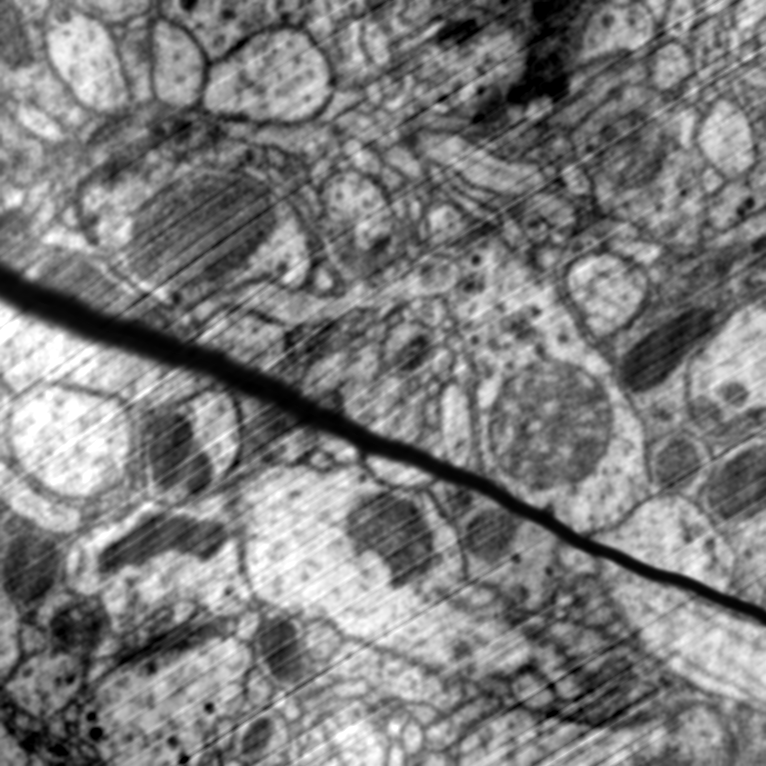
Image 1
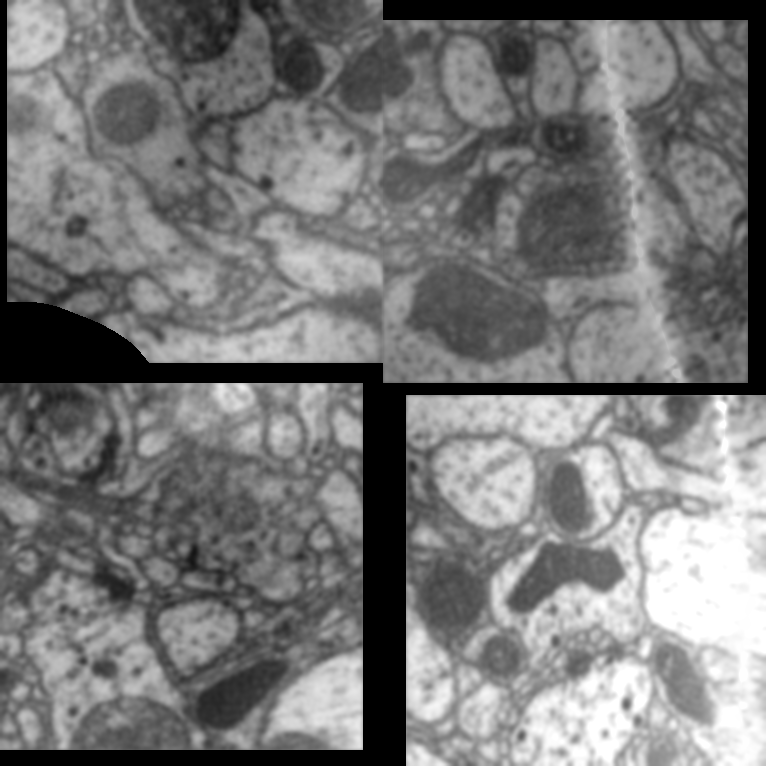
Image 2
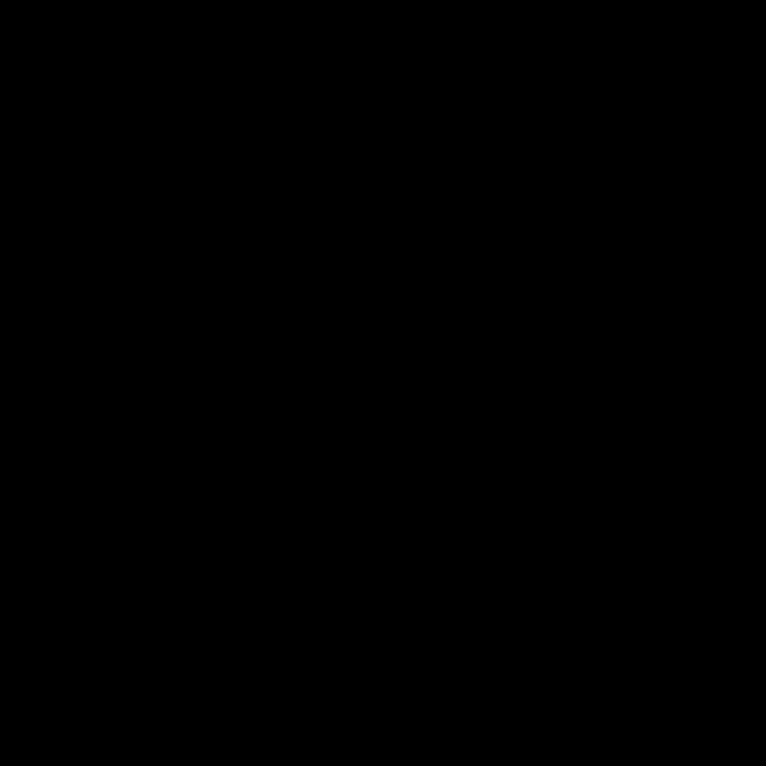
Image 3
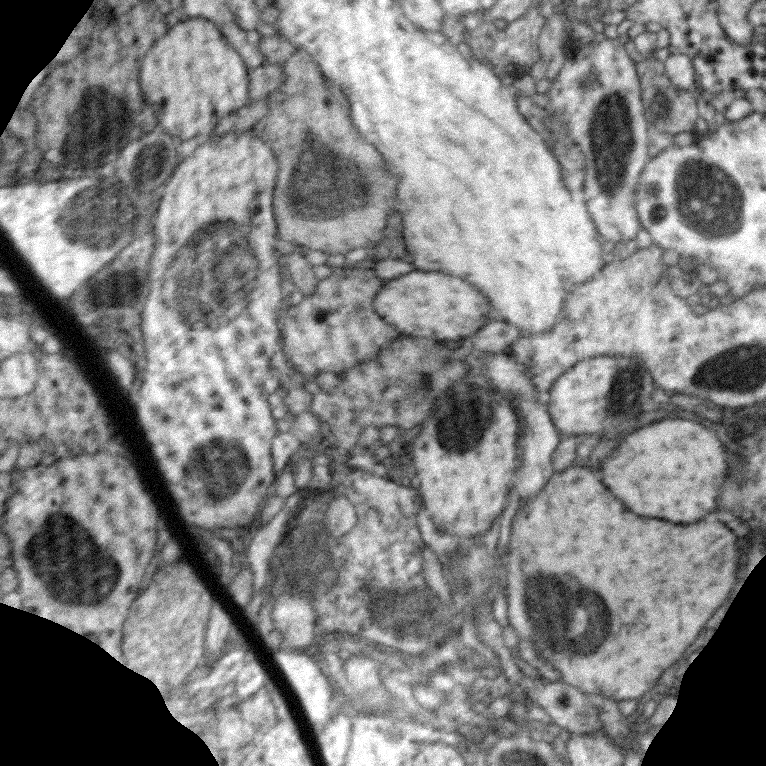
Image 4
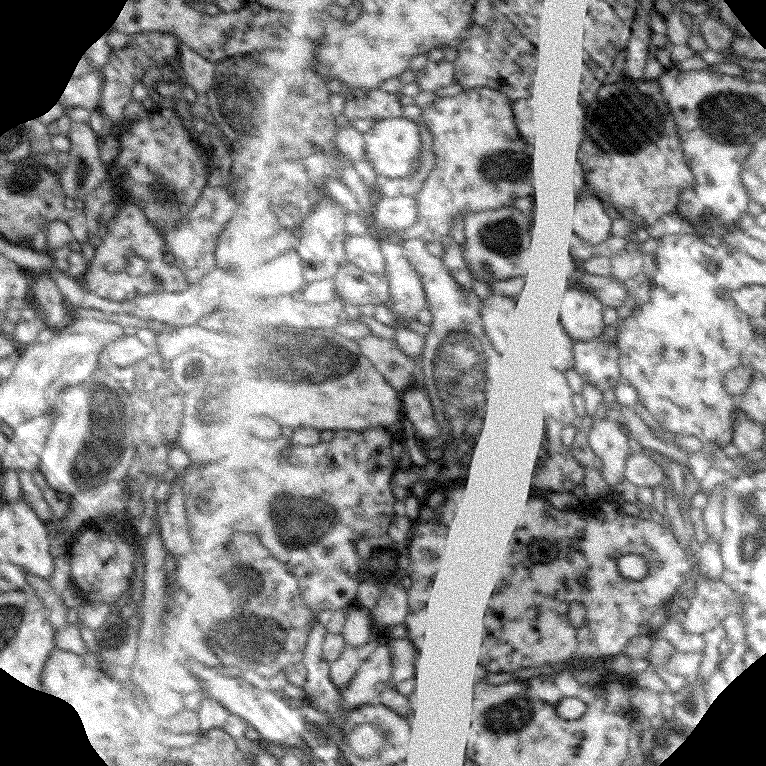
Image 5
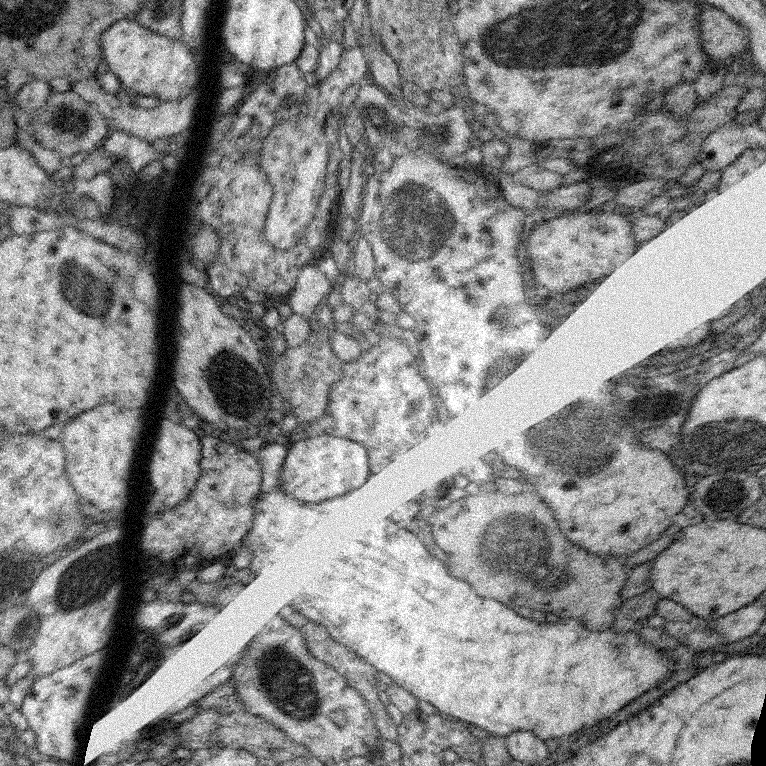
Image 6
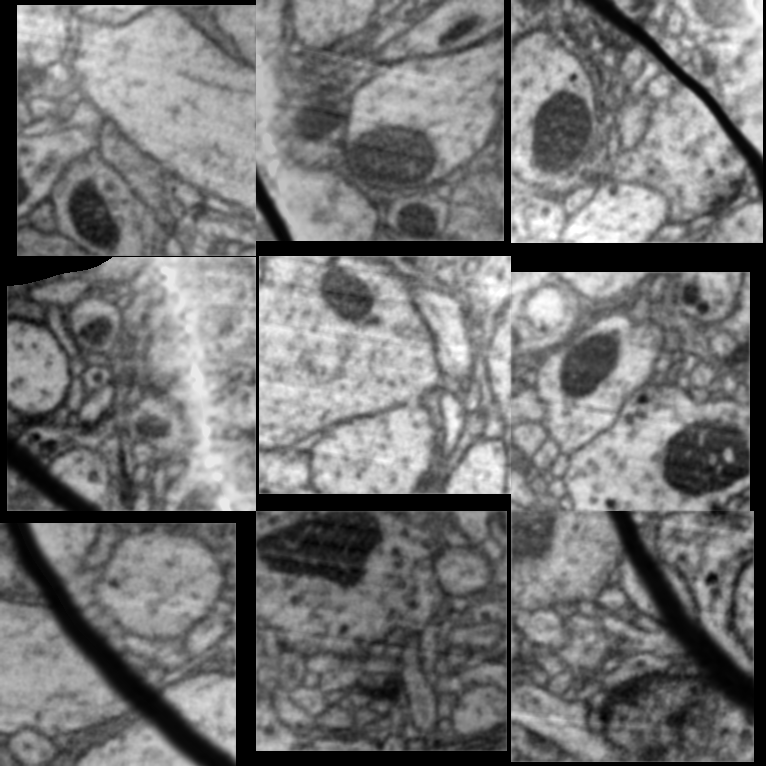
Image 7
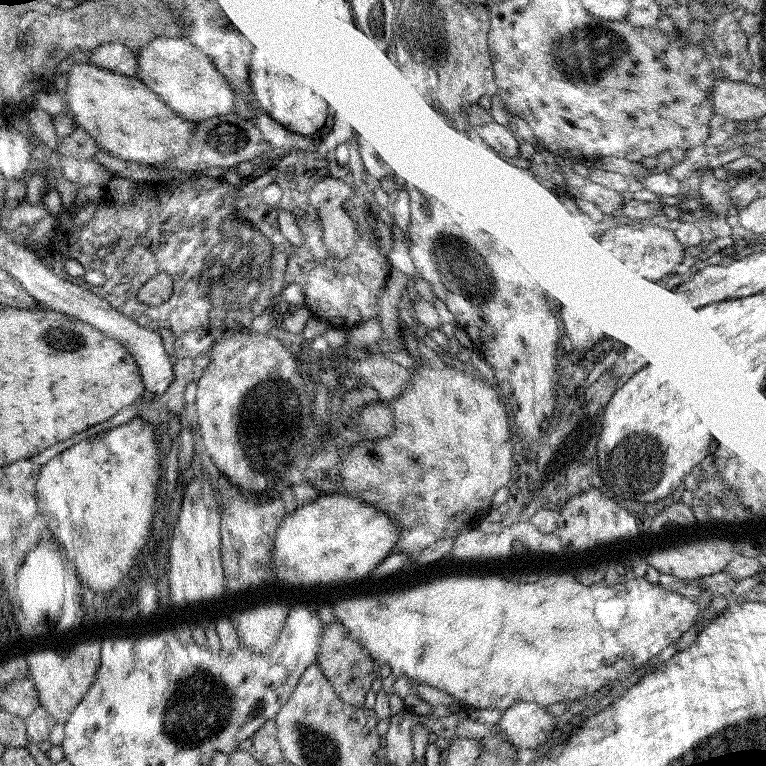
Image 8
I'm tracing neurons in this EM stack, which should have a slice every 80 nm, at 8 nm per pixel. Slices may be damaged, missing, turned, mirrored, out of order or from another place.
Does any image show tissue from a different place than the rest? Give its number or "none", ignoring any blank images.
5

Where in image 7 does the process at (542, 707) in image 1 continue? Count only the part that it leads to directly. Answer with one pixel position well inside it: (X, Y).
(35, 751)

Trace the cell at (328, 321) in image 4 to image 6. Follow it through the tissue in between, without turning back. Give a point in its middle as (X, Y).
(382, 405)

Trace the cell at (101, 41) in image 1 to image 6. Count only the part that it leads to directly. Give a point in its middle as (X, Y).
(151, 66)

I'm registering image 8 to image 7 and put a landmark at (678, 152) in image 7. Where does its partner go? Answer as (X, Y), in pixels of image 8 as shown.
(439, 467)

